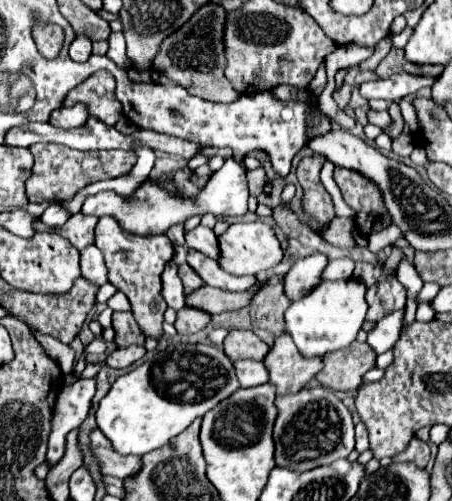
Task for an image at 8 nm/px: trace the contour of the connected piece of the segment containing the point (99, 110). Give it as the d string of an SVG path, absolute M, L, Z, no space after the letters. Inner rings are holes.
M99 70L89 76L79 88L67 94L67 106L75 106L77 102L87 106L89 116L101 120L107 126L115 126L122 118L122 107L119 107L114 96L115 79L109 72ZM112 104L112 106L109 106ZM113 104L117 104L115 107Z

